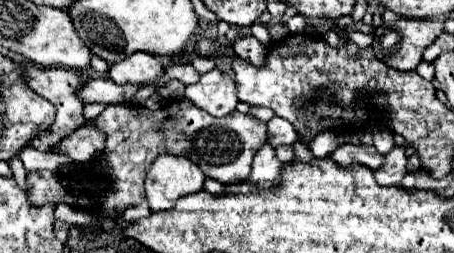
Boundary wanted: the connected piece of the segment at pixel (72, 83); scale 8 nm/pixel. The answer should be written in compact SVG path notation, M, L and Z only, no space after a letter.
M25 63L21 65L23 71L25 71L25 77L27 77L27 83L41 95L45 97L47 101L51 101L57 109L57 117L55 117L55 123L43 131L37 139L33 139L29 145L37 151L55 151L57 145L67 137L71 135L75 129L83 127L87 123L85 115L83 115L83 101L79 99L79 91L83 85L87 85L87 81L91 81L91 77L87 77L85 73L79 73L79 71L73 71L73 69L41 69L41 67L35 67L33 63Z

